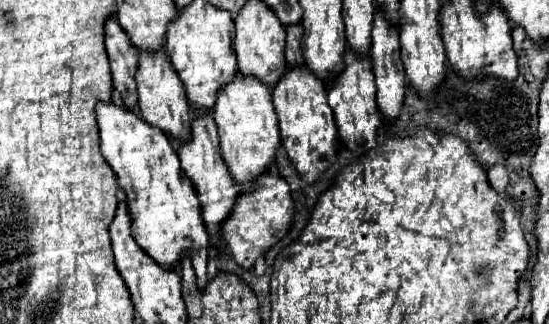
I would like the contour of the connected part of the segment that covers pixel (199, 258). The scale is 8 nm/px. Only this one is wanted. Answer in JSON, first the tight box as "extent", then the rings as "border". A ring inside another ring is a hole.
{"extent":[96,103,208,289],"border":[[[98,103],[96,113],[100,127],[100,151],[112,167],[120,189],[126,193],[132,237],[158,265],[166,269],[176,269],[184,257],[190,257],[198,289],[204,289],[208,283],[208,231],[202,223],[194,185],[182,171],[170,139],[126,107]]]}

